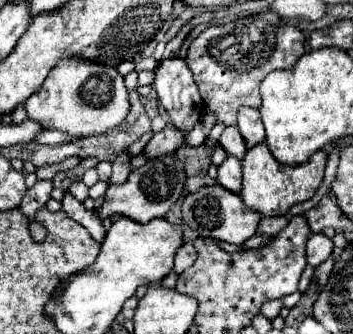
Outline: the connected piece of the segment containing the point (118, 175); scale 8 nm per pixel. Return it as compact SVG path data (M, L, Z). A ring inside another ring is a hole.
M119 153L117 155L117 159L113 161L113 173L111 173L111 177L109 177L109 185L121 185L121 183L125 183L125 179L127 179L127 175L131 173L131 169L129 169L129 157L125 155L125 153Z

